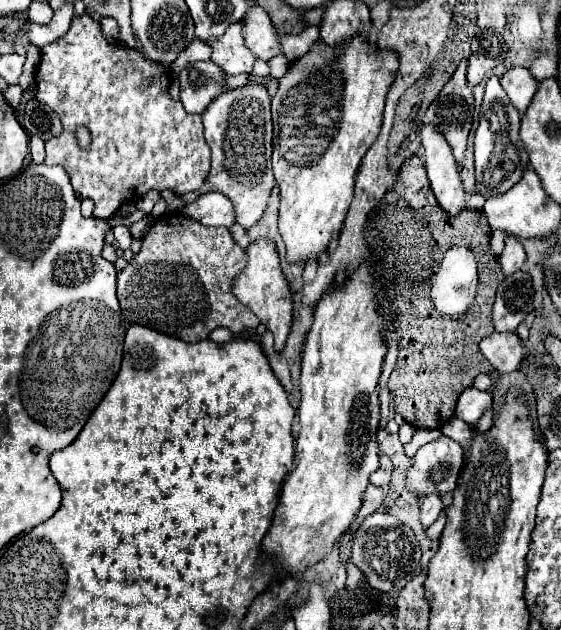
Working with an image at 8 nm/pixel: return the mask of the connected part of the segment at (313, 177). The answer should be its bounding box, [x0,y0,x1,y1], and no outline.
[272,40,398,264]

